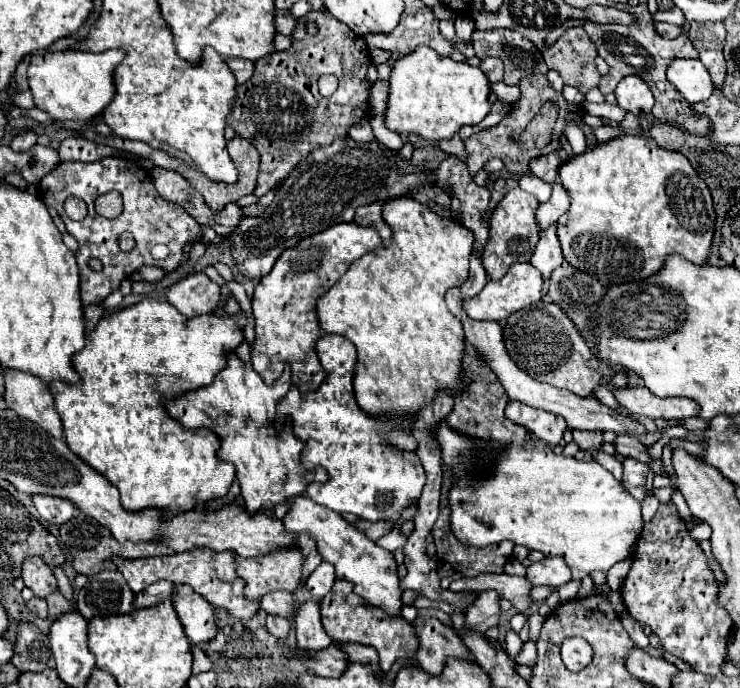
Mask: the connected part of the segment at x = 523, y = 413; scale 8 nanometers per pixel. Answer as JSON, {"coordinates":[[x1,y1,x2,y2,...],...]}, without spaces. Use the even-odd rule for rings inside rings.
{"coordinates":[[515,400,507,402,505,416,515,424,525,426,539,440,543,440,545,444,551,444,551,446,555,446,563,440,563,432,567,428,565,420,561,420,561,416,555,416,551,412,545,412,545,410,531,408,531,406,515,402]]}

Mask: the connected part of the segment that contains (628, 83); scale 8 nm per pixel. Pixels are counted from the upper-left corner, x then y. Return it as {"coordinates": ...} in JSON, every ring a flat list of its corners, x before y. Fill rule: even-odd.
{"coordinates":[[625,76,615,88,615,96,617,104,635,116,647,116,655,104,649,86,639,76]]}

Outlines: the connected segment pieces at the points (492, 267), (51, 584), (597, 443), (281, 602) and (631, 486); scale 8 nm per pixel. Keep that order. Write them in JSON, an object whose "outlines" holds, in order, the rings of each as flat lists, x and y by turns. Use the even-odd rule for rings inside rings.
{"outlines":[[[513,188,493,210,489,218,489,242,483,250,483,266,491,280,499,280,509,270,511,262,529,262,529,256,533,254,533,248,539,240,539,228,535,222,537,206,539,202,533,194,527,194,521,188]],[[37,556,23,560,21,578,23,578,25,586,31,588,33,594,39,598,47,598,47,594,57,588,57,580,55,580,51,568]],[[575,430,573,432,573,440,585,452,603,448,603,432,581,432,581,430]],[[285,590,269,592,261,598,261,608,267,614,279,614,279,616,289,616,293,612,293,594]],[[625,458,625,462,623,462,623,486,639,502,643,502,646,496,645,480,647,480,649,472,651,472,651,468,645,462,639,462,633,458]]]}

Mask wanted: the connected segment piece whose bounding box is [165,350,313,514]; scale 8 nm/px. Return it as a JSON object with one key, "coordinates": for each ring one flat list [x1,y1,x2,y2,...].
{"coordinates":[[233,350,225,354,227,366,217,372,211,386,199,390,187,390,179,396,165,400,169,416,177,418,187,430,207,428,217,434,221,448,219,460,233,462,237,468,237,482,247,512,259,512,267,502,281,504,305,492,307,482,313,476,301,466,303,442,297,439,289,424,283,430,275,428,277,406,291,386,291,372,283,372,271,386,253,370,251,362,243,362]]}

